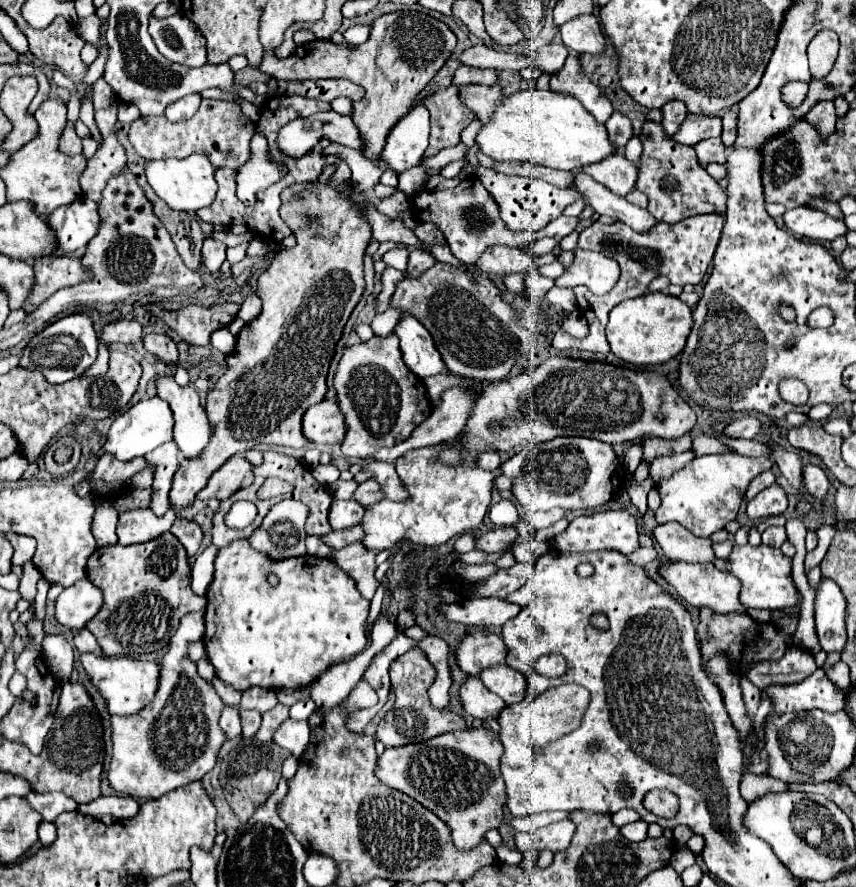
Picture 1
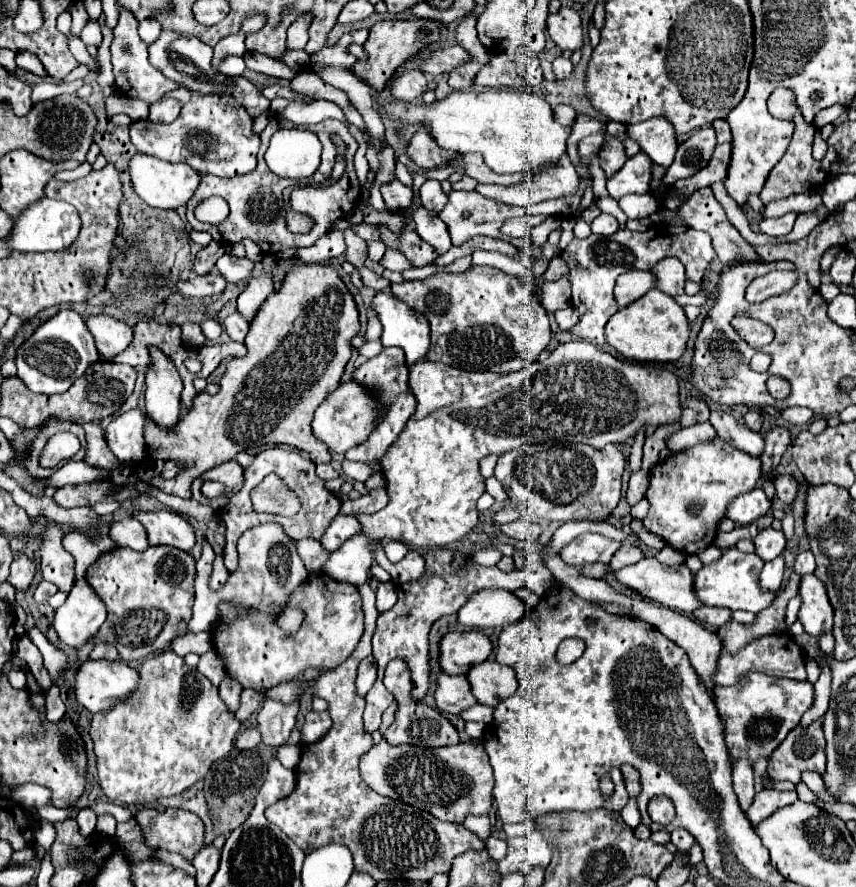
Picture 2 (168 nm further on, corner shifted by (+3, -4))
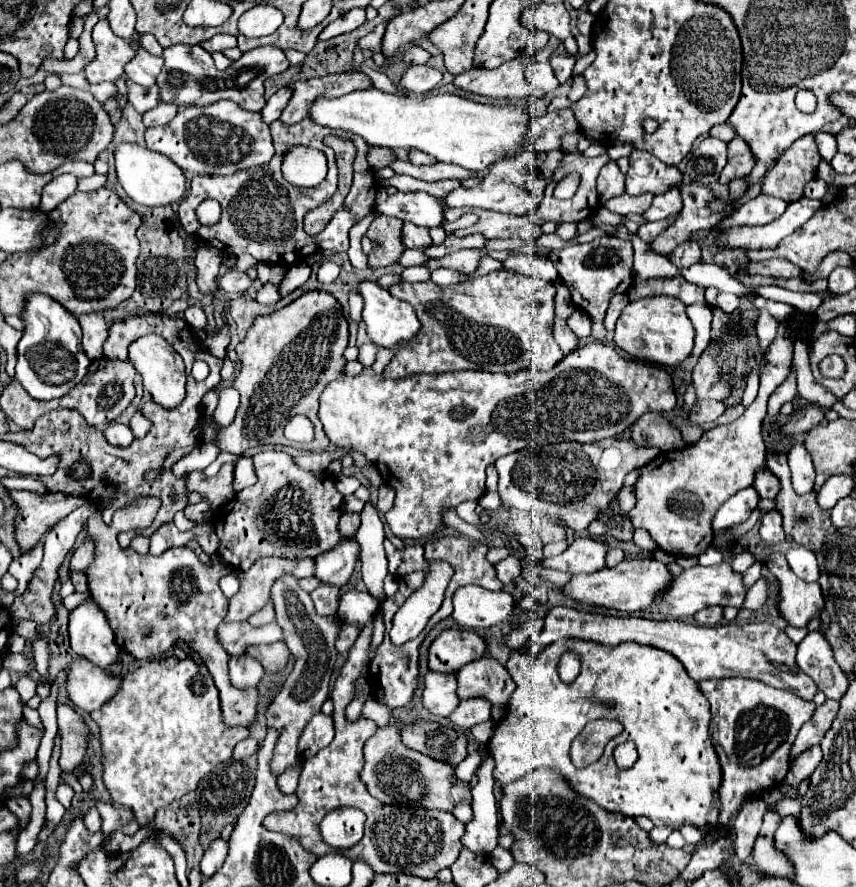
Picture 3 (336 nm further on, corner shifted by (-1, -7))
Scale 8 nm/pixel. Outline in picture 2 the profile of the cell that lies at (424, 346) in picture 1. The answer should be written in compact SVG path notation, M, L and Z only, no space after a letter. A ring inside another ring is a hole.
M386 292L374 296L374 310L384 326L382 346L402 348L408 366L426 360L426 350L430 350L430 328L422 312Z

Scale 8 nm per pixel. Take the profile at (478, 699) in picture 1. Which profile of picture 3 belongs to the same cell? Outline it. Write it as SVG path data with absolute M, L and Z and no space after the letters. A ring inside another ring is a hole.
M428 671L424 675L424 693L422 693L422 705L430 713L438 717L448 717L458 707L458 695L456 695L456 677L444 675L436 671Z

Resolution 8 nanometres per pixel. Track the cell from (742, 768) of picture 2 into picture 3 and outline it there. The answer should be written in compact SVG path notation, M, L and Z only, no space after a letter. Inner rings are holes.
M752 797L742 805L742 809L734 821L736 859L738 861L748 861L748 857L752 855L754 839L758 837L762 817L766 811L768 811L768 805L760 797Z

